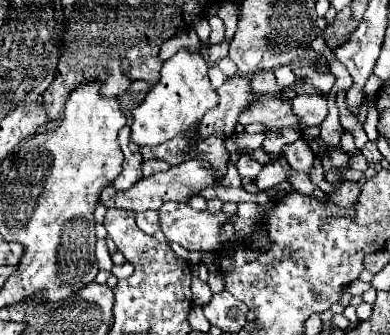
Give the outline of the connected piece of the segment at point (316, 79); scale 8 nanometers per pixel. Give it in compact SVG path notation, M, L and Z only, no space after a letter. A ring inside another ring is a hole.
M316 73L316 75L310 75L310 85L314 85L316 89L324 91L324 93L330 93L332 87L336 83L336 77L332 73Z

